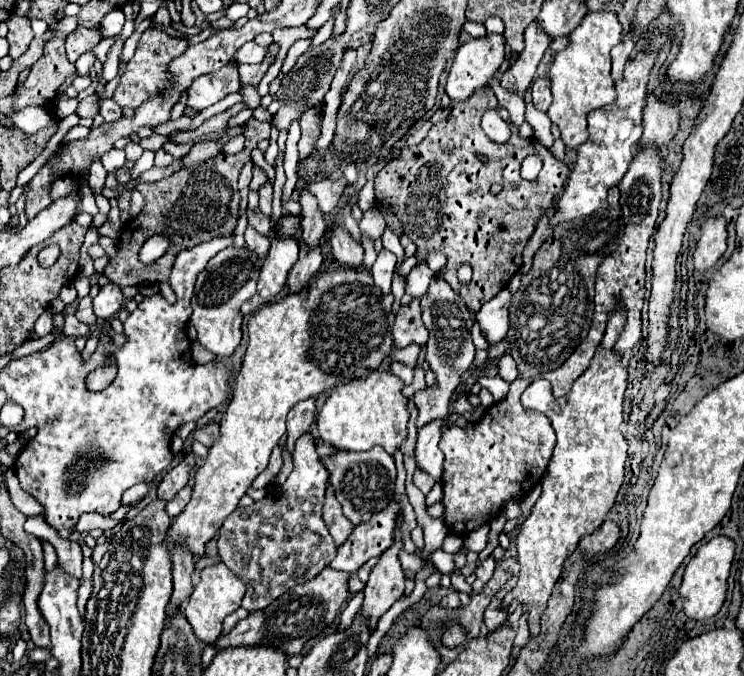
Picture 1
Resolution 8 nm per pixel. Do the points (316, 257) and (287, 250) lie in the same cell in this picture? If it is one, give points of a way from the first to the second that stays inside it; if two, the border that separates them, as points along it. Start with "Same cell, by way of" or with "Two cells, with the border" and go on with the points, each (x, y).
Two cells, with the border (286, 285), (288, 274), (290, 273), (290, 270), (294, 267), (294, 264), (298, 261), (300, 253), (300, 244)

